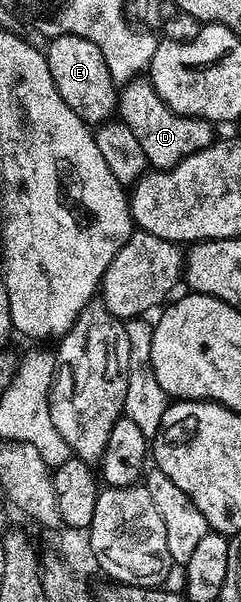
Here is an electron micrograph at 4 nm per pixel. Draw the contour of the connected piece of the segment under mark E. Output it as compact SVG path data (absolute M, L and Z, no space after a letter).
M55 36L48 44L45 61L51 70L51 78L55 78L55 86L63 102L67 102L67 106L71 106L71 110L75 110L75 114L79 114L79 118L83 118L85 124L104 124L117 111L119 88L111 78L111 70L99 46L95 46L95 42L87 38L78 36Z

